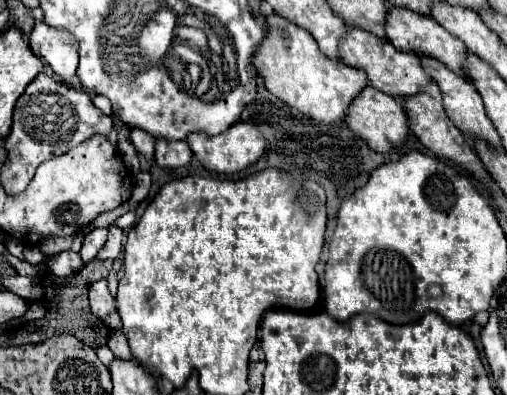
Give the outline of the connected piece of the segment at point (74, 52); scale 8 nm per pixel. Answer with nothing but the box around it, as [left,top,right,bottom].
[30,22,78,80]

